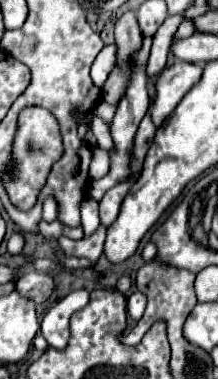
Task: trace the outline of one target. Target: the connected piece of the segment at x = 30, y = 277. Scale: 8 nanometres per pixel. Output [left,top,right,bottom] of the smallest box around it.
[17,273,53,303]

